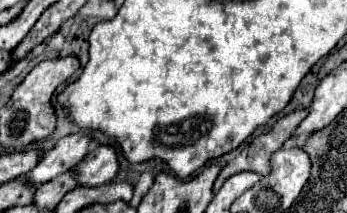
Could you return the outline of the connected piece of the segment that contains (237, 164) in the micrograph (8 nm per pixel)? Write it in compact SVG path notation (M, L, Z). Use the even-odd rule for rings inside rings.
M296 109L296 111L280 117L268 133L254 137L252 143L248 143L242 149L242 153L220 171L220 177L216 179L214 189L218 191L230 175L240 173L240 171L254 171L260 175L268 175L272 171L272 163L270 163L272 155L284 145L286 139L292 137L292 133L296 131L296 127L300 125L300 121L304 117L306 117L306 109Z

